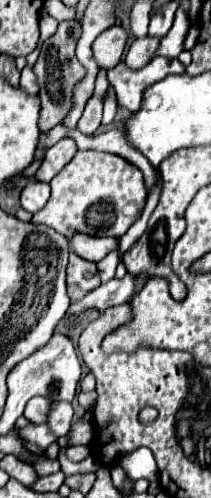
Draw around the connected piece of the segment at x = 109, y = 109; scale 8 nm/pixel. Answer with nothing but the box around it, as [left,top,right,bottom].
[102,86,116,126]

